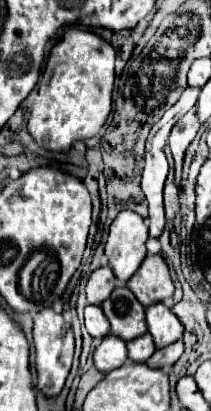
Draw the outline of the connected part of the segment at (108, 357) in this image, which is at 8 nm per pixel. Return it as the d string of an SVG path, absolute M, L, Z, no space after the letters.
M109 333L101 341L101 345L93 351L93 359L95 359L95 367L103 373L109 373L109 371L125 365L125 361L127 361L125 341Z

